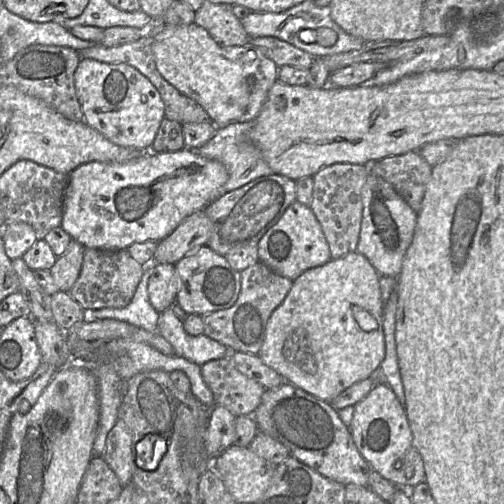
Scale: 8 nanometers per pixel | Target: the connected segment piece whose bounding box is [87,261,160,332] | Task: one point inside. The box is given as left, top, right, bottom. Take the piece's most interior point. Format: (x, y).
(139, 312)

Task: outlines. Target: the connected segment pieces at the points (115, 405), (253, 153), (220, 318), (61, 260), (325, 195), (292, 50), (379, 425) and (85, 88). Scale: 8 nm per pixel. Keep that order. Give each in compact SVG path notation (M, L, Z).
M116 339L109 342L103 351L110 350L117 350L123 355L119 358L113 358L110 354L105 354L107 355L106 358L95 361L95 363L90 366L97 379L99 398L99 418L93 443L94 456L102 456L107 435L118 419L118 410L125 391L125 381L128 381L135 374L151 370L162 370L168 373L180 370L184 372L190 380L190 393L209 408L215 405L212 392L202 378L201 366L183 357L176 355L166 356L145 343L135 342L129 339Z
M254 122L235 123L216 131L215 135L196 152L209 160L222 163L228 172L228 180L223 186L223 193L243 187L249 182L263 176L275 174L264 160L259 149L250 139L250 131Z
M260 261L244 269L240 274L241 289L237 300L227 309L202 316L203 334L235 352L256 355L263 344L268 319L287 296L293 281L272 271Z
M74 239L64 254L56 259L55 264L49 270L54 282L60 291L68 292L79 277L85 247Z
M337 163L318 171L313 178L313 196L309 205L330 248L331 259L339 259L357 249L363 213L362 190L370 174L370 165Z
M275 37L251 38L250 44L264 50L278 68L292 66L310 69L314 61L310 54Z
M376 382L368 395L354 408L350 432L358 451L370 467L398 489L413 489L424 482L423 459L413 445L405 408L391 387L386 382Z
M81 58L74 74L74 84L87 125L116 145L140 151L151 151L159 126L165 117L165 111L159 91L146 76L129 64L108 64Z

